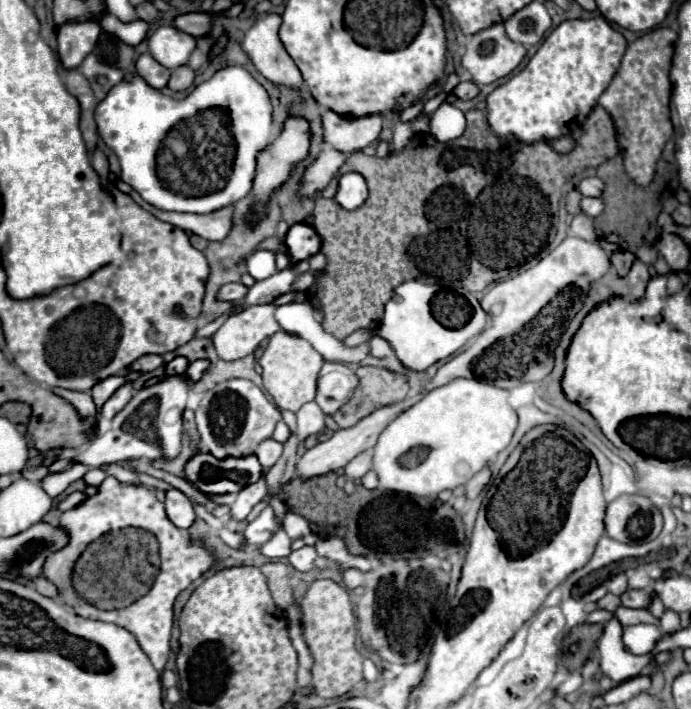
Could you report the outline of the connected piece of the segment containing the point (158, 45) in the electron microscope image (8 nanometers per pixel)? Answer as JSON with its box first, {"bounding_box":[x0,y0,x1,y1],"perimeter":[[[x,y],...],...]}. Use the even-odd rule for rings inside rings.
{"bounding_box":[148,25,196,69],"perimeter":[[[174,25],[158,27],[148,39],[150,55],[164,67],[176,69],[188,63],[190,53],[196,49],[196,37],[176,29]]]}

